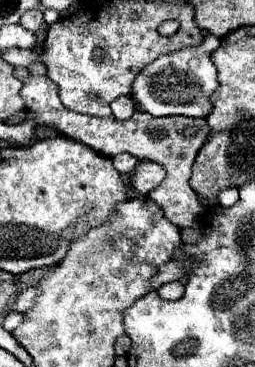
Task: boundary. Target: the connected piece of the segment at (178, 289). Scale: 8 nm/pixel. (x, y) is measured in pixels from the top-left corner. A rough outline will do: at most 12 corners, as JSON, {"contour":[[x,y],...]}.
{"contour":[[180,281],[162,285],[158,295],[166,301],[176,301],[184,295]]}

